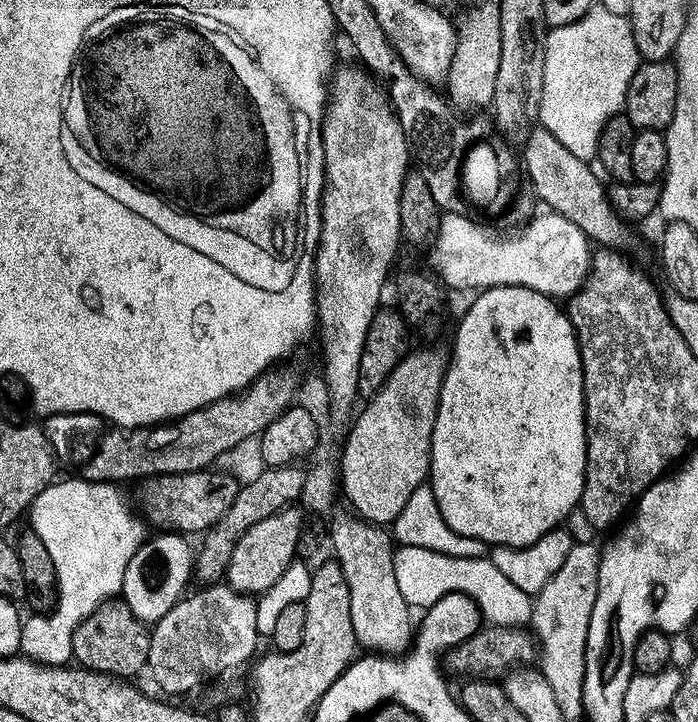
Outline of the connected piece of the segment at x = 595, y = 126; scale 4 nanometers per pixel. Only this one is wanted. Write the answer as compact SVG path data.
M594 6L582 18L578 18L574 22L570 22L561 28L553 28L543 37L544 45L544 78L542 80L542 102L540 103L539 123L546 129L550 130L550 134L554 134L554 138L558 138L558 142L562 142L562 146L566 146L566 150L570 150L570 154L574 154L574 158L582 158L589 162L596 160L596 151L598 150L598 138L602 134L602 126L607 120L617 115L621 111L620 107L625 107L628 98L628 87L634 78L636 69L641 67L642 57L639 50L636 49L634 42L634 34L632 33L632 21L627 15L615 13L601 6Z

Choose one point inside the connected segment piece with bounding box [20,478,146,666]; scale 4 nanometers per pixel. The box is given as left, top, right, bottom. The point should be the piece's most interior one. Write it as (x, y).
(88, 526)

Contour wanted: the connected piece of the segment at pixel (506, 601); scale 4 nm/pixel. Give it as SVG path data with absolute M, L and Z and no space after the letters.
M419 546L397 547L394 551L394 579L398 581L398 590L402 590L402 598L416 610L427 610L438 598L446 594L466 594L480 608L480 615L489 625L514 628L524 626L532 619L533 597L527 592L518 590L510 578L504 577L502 570L492 564L491 559L448 557L446 554L435 553L434 550Z

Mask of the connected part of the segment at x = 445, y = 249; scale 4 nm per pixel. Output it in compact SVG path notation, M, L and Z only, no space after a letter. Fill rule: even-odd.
M445 212L439 217L438 231L431 241L430 249L432 248L432 268L431 271L435 273L437 277L445 285L448 284L452 288L476 288L475 290L483 290L485 288L500 288L502 285L506 286L520 286L521 288L529 288L535 292L540 292L543 296L550 296L553 298L571 298L584 287L584 281L588 279L588 273L592 267L592 257L594 255L593 249L590 247L590 241L587 236L582 234L582 230L578 230L578 226L574 226L574 222L570 222L566 218L557 216L555 214L544 214L548 216L537 215L535 219L529 221L528 224L523 225L519 229L520 236L504 236L499 240L496 236L487 236L474 221L470 220L469 215L458 213Z

